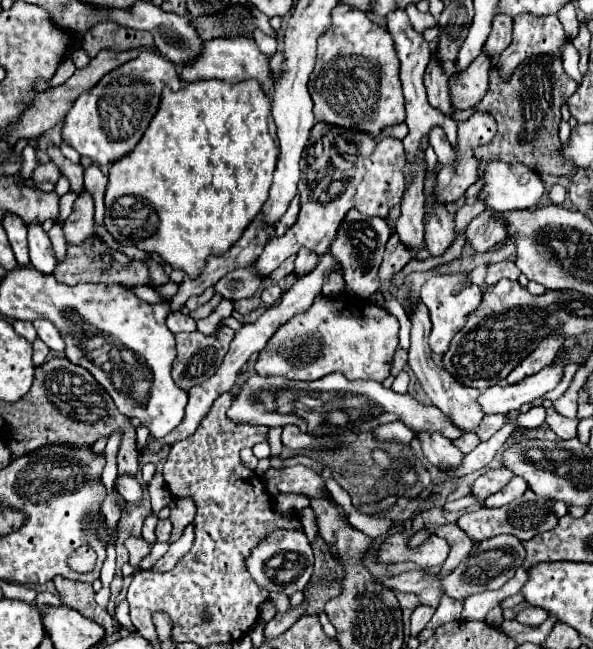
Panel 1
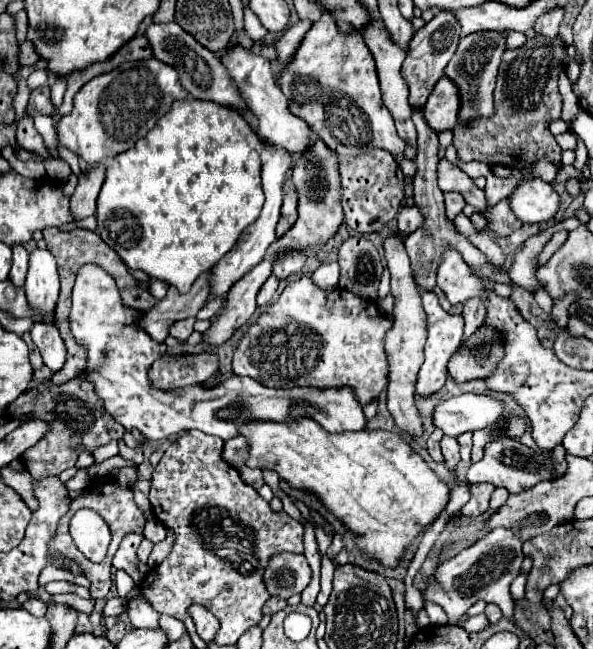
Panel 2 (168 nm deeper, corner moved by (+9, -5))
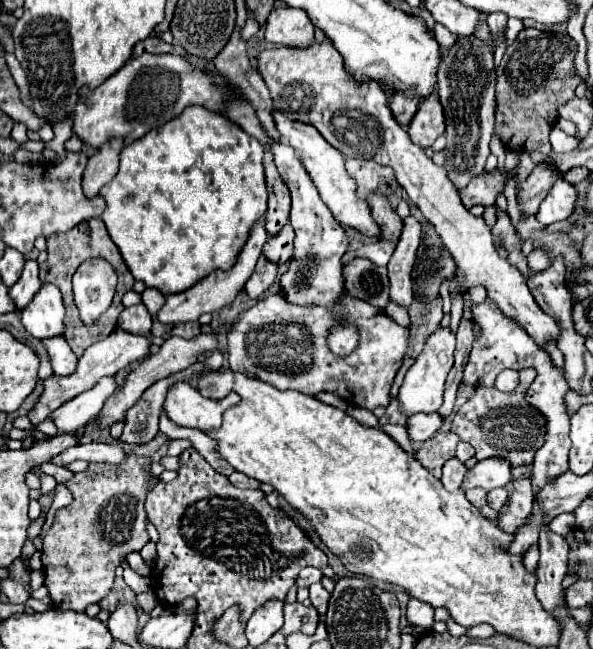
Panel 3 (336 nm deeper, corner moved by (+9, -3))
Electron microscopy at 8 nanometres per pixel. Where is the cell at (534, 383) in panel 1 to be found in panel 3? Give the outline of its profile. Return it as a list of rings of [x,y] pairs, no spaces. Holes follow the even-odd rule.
[[[414,414],[406,420],[406,430],[412,442],[426,442],[440,430],[442,424],[444,420],[438,414]]]

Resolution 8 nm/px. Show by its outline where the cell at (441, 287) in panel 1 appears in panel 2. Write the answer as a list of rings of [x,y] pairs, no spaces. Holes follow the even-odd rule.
[[[422,292],[422,304],[424,310],[428,314],[428,340],[426,340],[426,348],[424,348],[424,364],[418,372],[418,382],[416,382],[416,394],[420,396],[430,396],[434,392],[438,392],[448,374],[446,374],[446,364],[450,360],[450,356],[456,352],[458,344],[462,342],[462,314],[450,314],[446,310],[442,310],[438,296],[434,292]]]

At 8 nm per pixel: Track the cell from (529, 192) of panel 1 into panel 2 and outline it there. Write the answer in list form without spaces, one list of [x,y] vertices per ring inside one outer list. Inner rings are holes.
[[[524,178],[508,196],[508,202],[510,210],[522,222],[546,222],[556,214],[560,196],[548,182],[542,182],[538,178]]]

